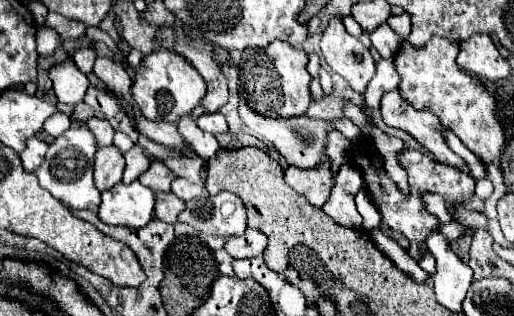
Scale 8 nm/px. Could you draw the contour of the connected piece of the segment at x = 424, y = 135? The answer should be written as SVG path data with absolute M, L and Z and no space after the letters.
M391 90L387 96L383 96L381 100L381 116L385 120L387 126L393 128L401 128L405 132L409 132L411 136L415 136L427 150L431 150L435 154L435 158L447 166L457 168L459 172L469 174L469 168L465 166L465 162L447 148L445 140L443 140L443 126L441 122L431 114L431 112L421 112L415 110L413 106L409 106L407 102L403 102L399 98L399 90Z

